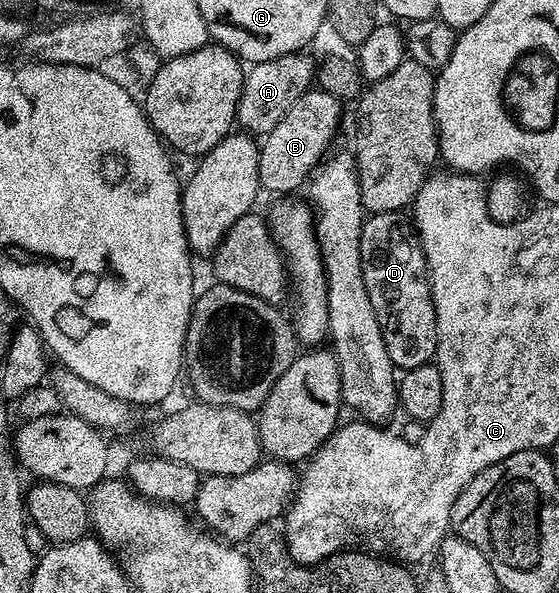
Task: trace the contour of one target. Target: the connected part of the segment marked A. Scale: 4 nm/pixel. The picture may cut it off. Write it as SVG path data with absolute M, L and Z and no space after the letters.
M307 52L277 56L277 60L265 60L254 63L243 75L241 100L237 104L235 117L238 125L252 136L266 136L297 104L297 100L307 90L312 89L317 78L317 62L307 55Z

